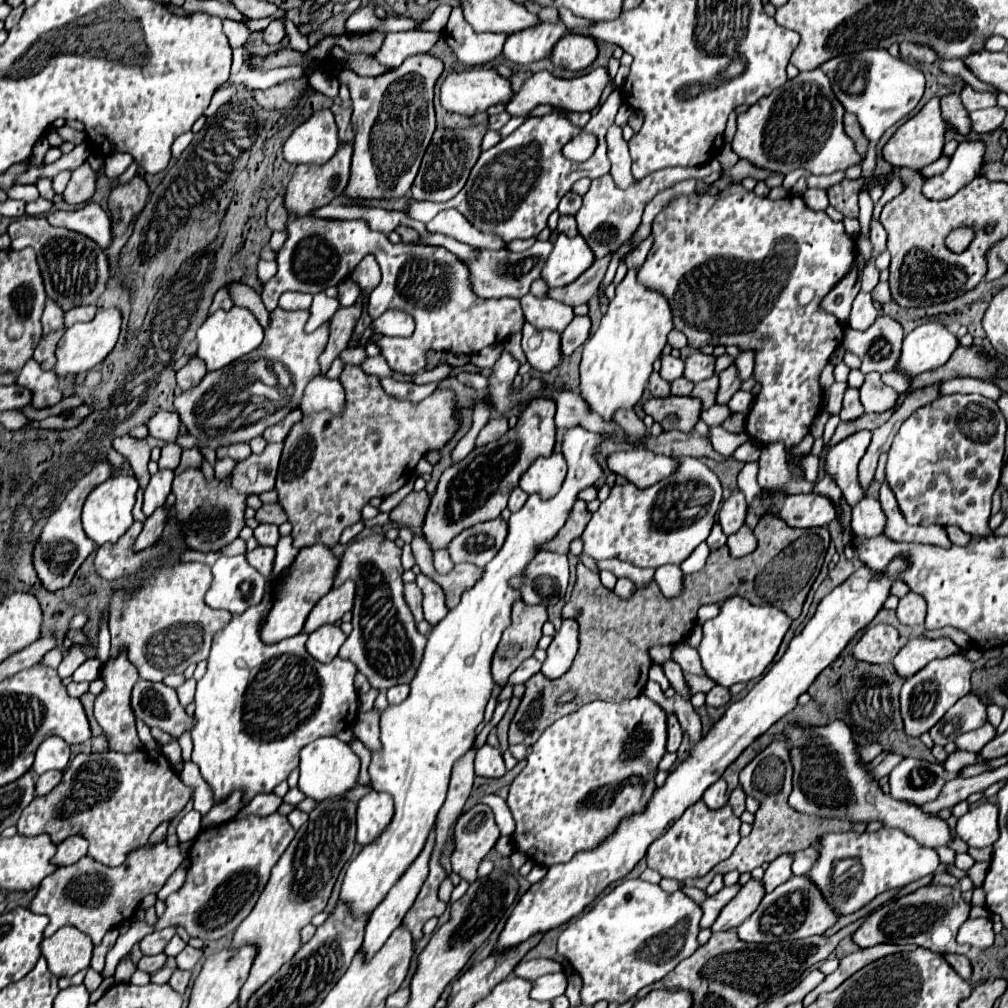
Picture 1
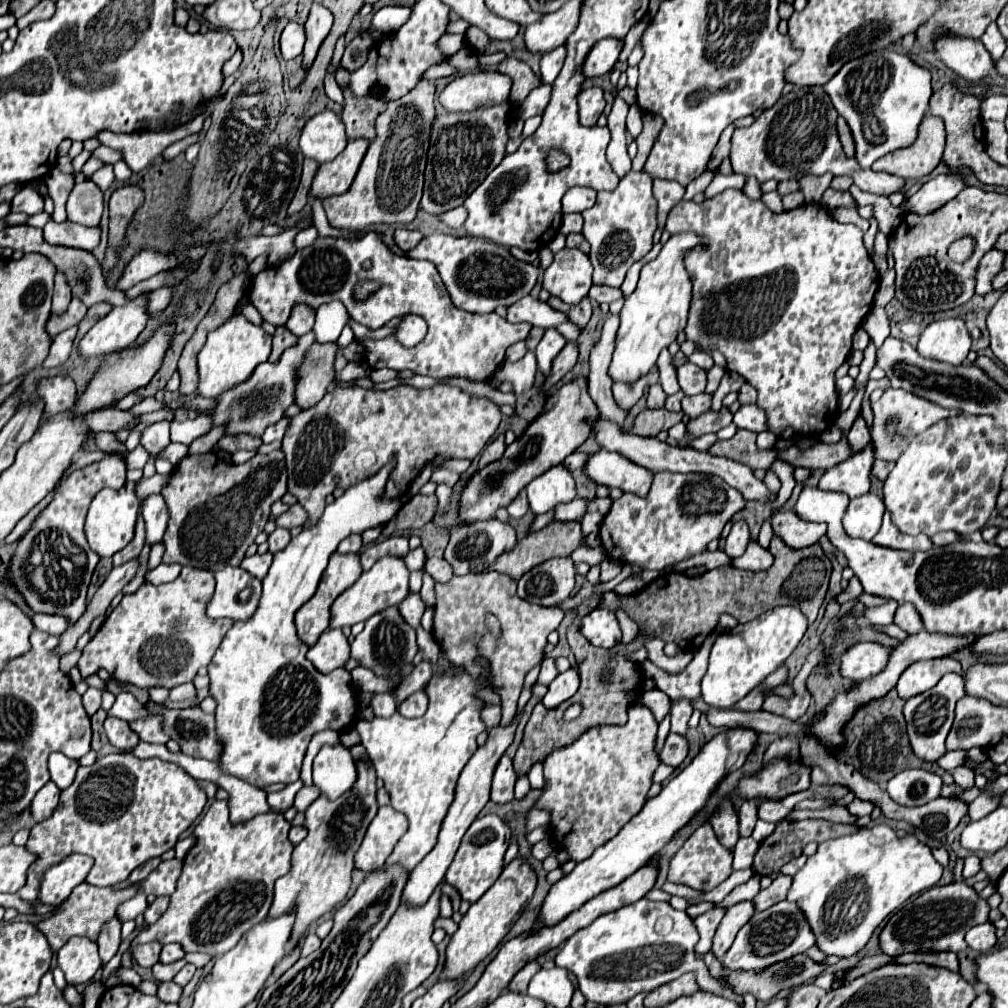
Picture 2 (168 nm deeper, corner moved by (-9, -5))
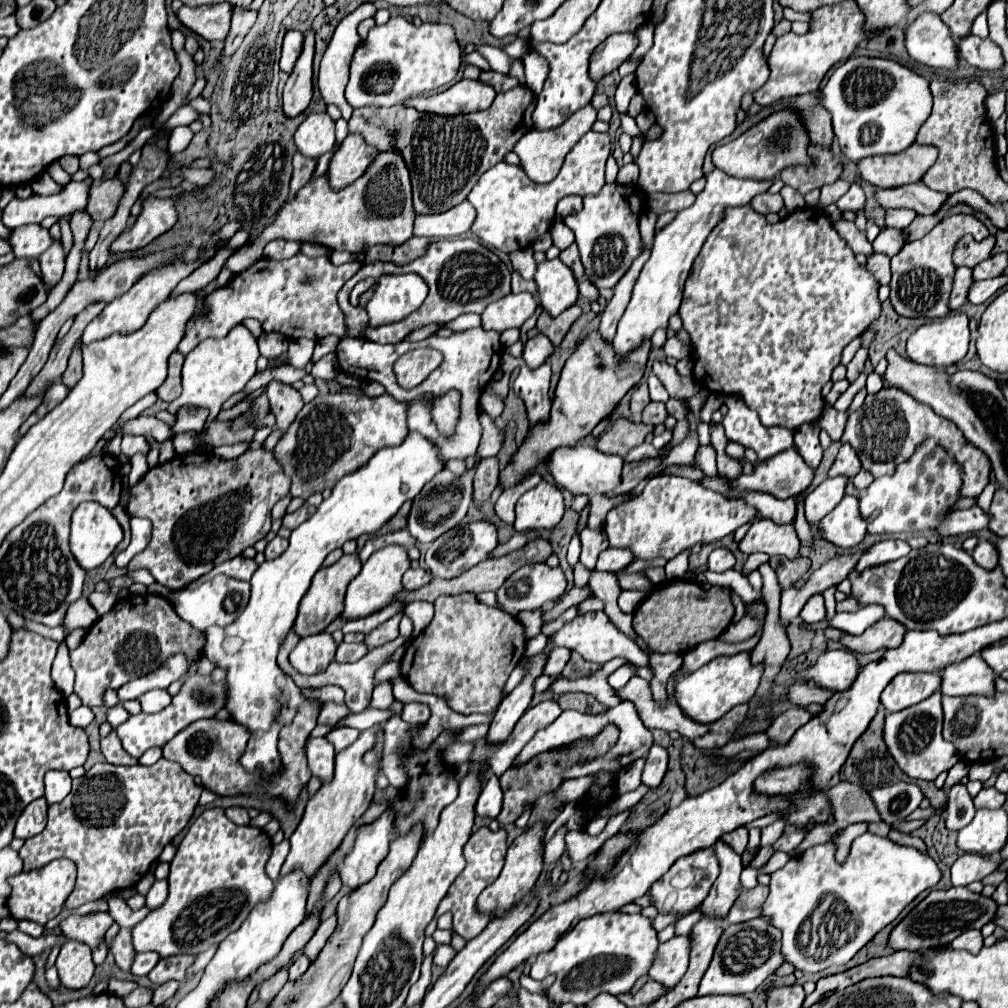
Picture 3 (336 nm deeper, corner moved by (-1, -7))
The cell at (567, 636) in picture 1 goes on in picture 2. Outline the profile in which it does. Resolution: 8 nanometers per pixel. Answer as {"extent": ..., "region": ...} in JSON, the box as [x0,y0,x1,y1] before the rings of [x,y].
{"extent":[542,668,578,708],"region":[[[574,668],[558,674],[558,678],[554,678],[554,682],[548,686],[546,696],[542,698],[546,708],[554,708],[560,702],[568,700],[570,696],[574,696],[574,692],[578,690],[578,672]]]}

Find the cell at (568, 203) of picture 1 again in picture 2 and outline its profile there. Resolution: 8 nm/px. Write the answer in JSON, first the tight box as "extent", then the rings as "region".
{"extent":[562,212,582,234],"region":[[[574,212],[574,214],[566,214],[562,220],[562,234],[570,234],[570,232],[580,232],[582,230],[582,214]]]}

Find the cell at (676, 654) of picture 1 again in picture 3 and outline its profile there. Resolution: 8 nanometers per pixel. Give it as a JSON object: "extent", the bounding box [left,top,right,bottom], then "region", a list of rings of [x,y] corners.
{"extent":[550,612,648,666],"region":[[[590,612],[590,614],[576,616],[572,622],[564,624],[562,630],[554,632],[550,636],[550,640],[552,640],[552,646],[564,646],[568,650],[574,650],[574,652],[582,654],[584,660],[594,662],[594,664],[606,664],[608,660],[622,656],[634,666],[648,666],[646,654],[634,644],[634,640],[628,640],[626,634],[618,632],[618,628],[612,624],[612,620],[604,612]]]}

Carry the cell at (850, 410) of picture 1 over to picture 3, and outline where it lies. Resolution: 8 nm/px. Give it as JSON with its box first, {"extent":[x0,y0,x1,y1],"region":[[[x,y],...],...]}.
{"extent":[828,444,860,478],"region":[[[842,444],[840,452],[838,452],[838,458],[836,462],[832,464],[828,476],[834,478],[834,476],[846,476],[846,478],[854,478],[858,472],[860,472],[860,460],[856,456],[854,450],[850,450],[848,444]]]}

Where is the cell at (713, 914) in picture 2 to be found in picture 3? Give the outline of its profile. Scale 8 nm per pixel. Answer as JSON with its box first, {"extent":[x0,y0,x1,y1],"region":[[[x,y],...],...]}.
{"extent":[648,936,690,988],"region":[[[676,936],[660,944],[658,956],[654,956],[654,964],[650,966],[648,976],[652,980],[658,980],[666,988],[676,986],[688,968],[688,952],[690,952],[688,936]]]}

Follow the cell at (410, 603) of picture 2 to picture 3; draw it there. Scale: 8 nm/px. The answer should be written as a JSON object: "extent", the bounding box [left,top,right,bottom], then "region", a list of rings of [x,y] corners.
{"extent":[364,612,402,650],"region":[[[398,612],[396,616],[392,616],[390,620],[380,624],[378,628],[374,628],[370,634],[366,634],[366,638],[364,638],[366,648],[372,650],[372,648],[378,648],[378,646],[382,646],[386,642],[396,640],[398,638],[398,622],[400,622],[400,618],[402,618],[402,612]]]}

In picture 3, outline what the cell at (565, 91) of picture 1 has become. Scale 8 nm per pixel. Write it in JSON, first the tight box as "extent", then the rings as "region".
{"extent":[514,104,596,184],"region":[[[588,104],[588,106],[580,108],[578,112],[574,112],[574,114],[572,114],[560,128],[556,128],[556,130],[544,130],[544,132],[536,129],[530,130],[534,132],[534,136],[524,136],[524,138],[516,144],[516,148],[514,148],[514,152],[516,152],[516,154],[520,156],[520,160],[522,160],[522,168],[524,168],[526,176],[528,176],[532,182],[540,182],[540,184],[552,182],[552,180],[556,178],[556,174],[560,172],[560,168],[562,168],[564,156],[566,156],[566,154],[570,152],[570,148],[578,142],[578,136],[582,136],[584,132],[588,132],[588,130],[592,128],[594,120],[596,120],[596,110],[592,108],[592,104]]]}

